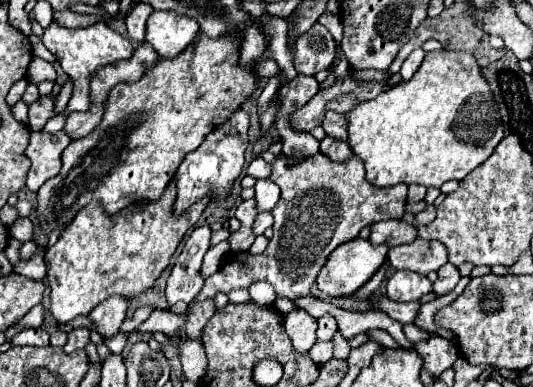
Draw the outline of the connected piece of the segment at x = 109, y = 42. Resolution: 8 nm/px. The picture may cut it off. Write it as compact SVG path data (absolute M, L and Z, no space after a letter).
M52 20L52 24L44 30L42 34L42 42L44 46L56 54L62 70L72 78L74 82L74 92L72 92L72 98L66 106L66 110L88 110L90 106L90 98L88 98L88 82L90 82L90 76L106 66L106 64L112 64L116 60L122 60L122 58L130 58L132 52L134 52L134 46L130 40L122 38L118 32L114 32L108 24L104 22L96 22L88 28L66 28L62 24L58 24L56 20Z

